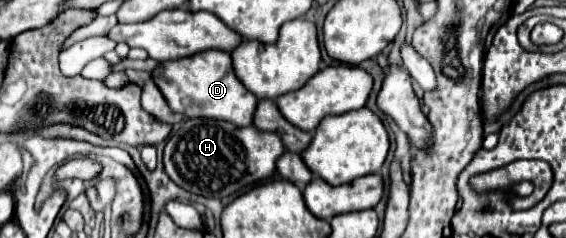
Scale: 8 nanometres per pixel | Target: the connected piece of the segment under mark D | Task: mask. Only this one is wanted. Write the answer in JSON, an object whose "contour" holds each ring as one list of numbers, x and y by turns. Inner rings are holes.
{"contour":[[209,50,199,52,197,56,189,56,185,60,163,62,153,72,153,82,163,92,169,108,173,112,185,114,187,118,199,116,199,118,227,120,237,124,239,128,253,124,253,112,257,110,257,96,253,96,247,88,243,88,241,80,237,80,229,52]]}

